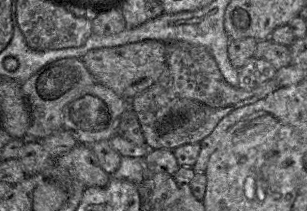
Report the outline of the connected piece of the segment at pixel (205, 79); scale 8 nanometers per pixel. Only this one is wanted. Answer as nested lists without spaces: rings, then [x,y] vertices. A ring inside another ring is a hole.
[[[168,42],[165,47],[165,69],[150,88],[130,100],[150,149],[174,149],[200,143],[231,111],[261,100],[278,88],[274,79],[252,90],[233,87],[222,76],[209,51],[186,42]]]

